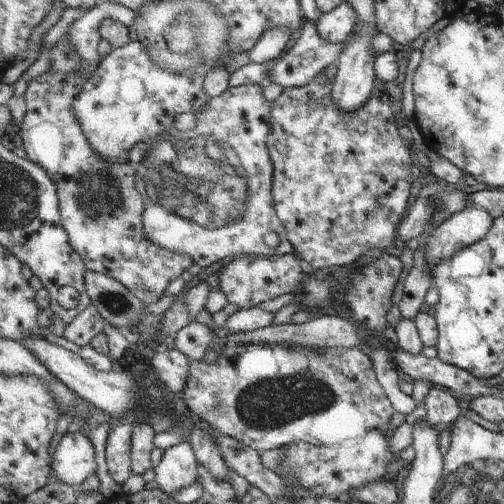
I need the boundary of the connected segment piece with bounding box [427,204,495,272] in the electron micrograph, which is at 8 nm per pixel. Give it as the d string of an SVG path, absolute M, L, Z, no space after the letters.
M475 204L449 218L445 224L439 226L439 230L433 232L427 244L429 272L443 258L453 258L463 248L479 244L483 238L487 238L493 226L495 218L491 216L491 212Z

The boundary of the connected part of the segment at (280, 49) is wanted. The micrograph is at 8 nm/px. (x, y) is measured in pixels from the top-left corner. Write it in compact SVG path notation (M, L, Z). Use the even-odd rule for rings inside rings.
M277 28L265 32L257 42L257 46L249 52L249 62L259 62L259 64L277 62L279 56L285 52L291 36L293 32L289 28Z

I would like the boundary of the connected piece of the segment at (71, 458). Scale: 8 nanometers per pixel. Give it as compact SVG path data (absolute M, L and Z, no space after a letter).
M81 430L63 436L53 456L53 472L61 482L73 488L83 484L91 474L97 472L93 440Z

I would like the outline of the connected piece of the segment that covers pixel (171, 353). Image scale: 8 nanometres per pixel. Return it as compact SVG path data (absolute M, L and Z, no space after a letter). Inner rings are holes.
M173 348L173 350L159 350L157 354L151 354L149 362L155 368L157 378L167 386L169 392L173 392L175 396L181 396L185 392L195 364L193 358Z

